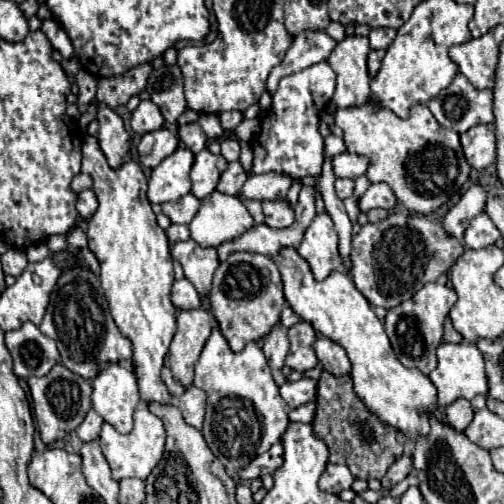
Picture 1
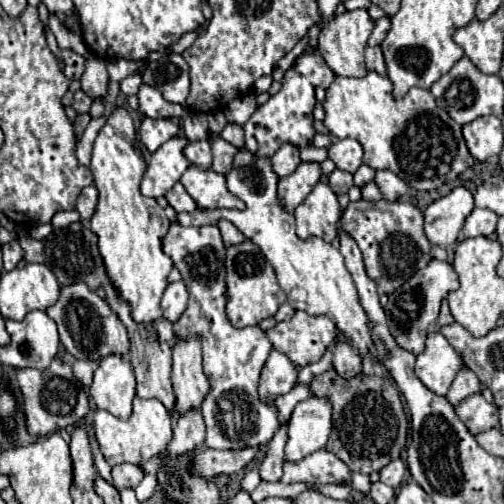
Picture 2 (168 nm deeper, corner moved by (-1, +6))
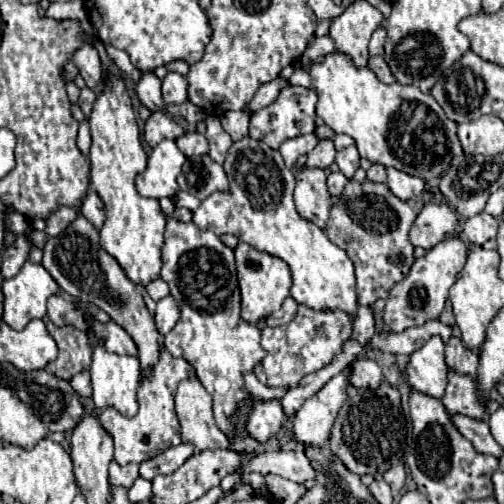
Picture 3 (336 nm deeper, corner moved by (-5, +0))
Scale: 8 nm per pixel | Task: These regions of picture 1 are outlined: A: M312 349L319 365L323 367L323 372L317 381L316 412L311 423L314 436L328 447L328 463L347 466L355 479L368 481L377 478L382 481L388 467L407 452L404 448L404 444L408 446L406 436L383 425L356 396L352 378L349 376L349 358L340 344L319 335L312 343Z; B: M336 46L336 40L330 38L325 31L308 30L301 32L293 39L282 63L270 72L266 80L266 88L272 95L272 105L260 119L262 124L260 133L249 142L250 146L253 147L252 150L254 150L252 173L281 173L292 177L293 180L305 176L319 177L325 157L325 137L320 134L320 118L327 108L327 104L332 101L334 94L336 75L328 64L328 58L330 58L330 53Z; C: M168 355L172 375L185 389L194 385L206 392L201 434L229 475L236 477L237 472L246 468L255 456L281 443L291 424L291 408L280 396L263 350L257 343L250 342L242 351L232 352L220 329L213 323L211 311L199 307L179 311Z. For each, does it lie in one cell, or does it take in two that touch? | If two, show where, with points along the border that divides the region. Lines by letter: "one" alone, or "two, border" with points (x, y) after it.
A: two, border (323, 371), (329, 371), (337, 376), (345, 373), (348, 374)
B: two, border (327, 61), (319, 61), (285, 75), (277, 83), (273, 95)
C: two, border (214, 324), (194, 364), (193, 384)

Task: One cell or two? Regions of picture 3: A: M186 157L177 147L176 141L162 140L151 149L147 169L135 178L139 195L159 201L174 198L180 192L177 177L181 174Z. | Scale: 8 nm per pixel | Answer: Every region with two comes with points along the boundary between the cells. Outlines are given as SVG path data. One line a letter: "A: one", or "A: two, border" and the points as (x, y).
A: one

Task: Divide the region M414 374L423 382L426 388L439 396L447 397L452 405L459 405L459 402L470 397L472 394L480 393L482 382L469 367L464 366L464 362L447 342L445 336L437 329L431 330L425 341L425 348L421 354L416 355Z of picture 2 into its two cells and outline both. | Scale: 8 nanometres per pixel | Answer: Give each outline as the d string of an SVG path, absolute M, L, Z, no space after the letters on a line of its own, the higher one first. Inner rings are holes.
M437 329L431 330L425 341L425 348L416 355L414 374L426 388L439 396L446 397L451 383L464 362Z
M463 366L462 370L456 374L455 379L451 383L448 390L447 399L452 405L459 405L459 402L470 397L472 394L480 393L482 382L475 375L475 372L467 366Z

